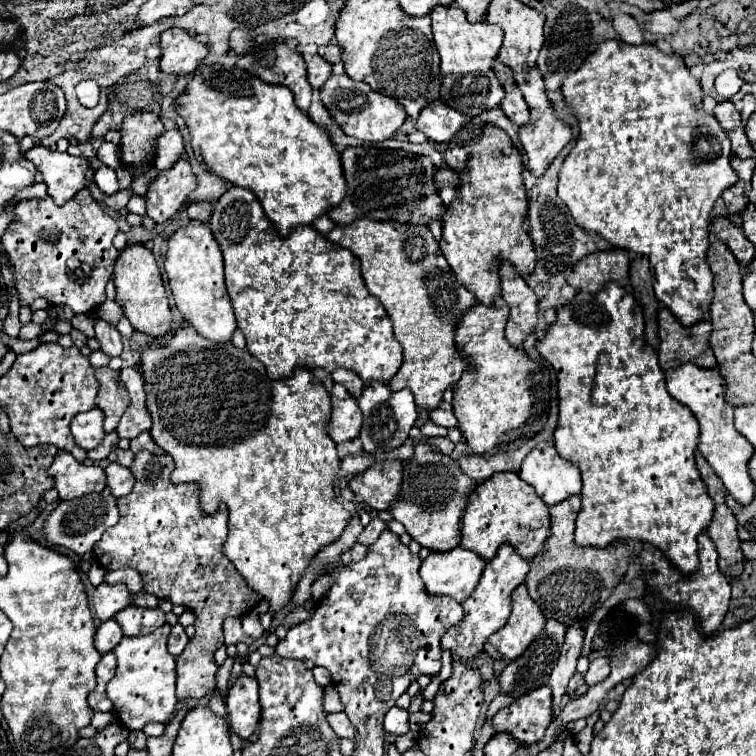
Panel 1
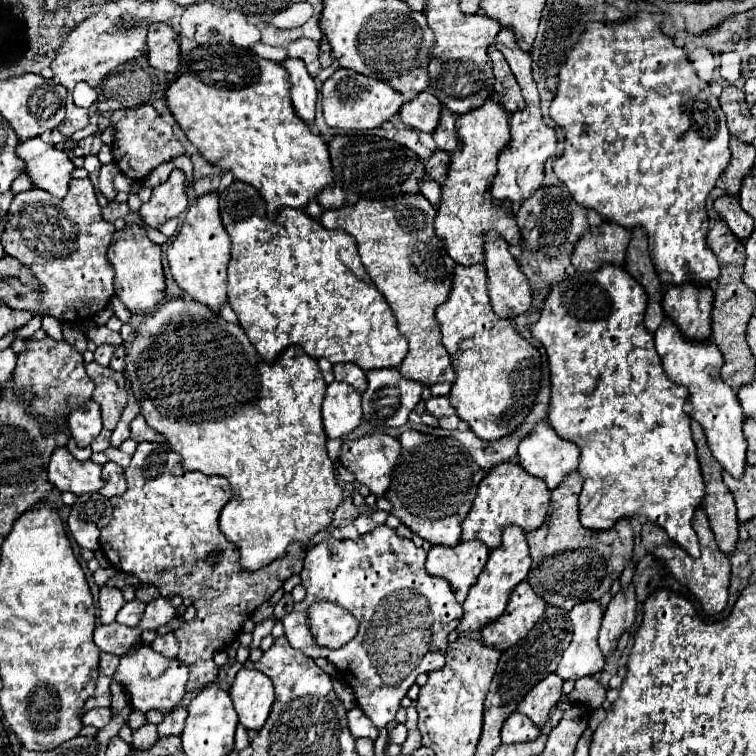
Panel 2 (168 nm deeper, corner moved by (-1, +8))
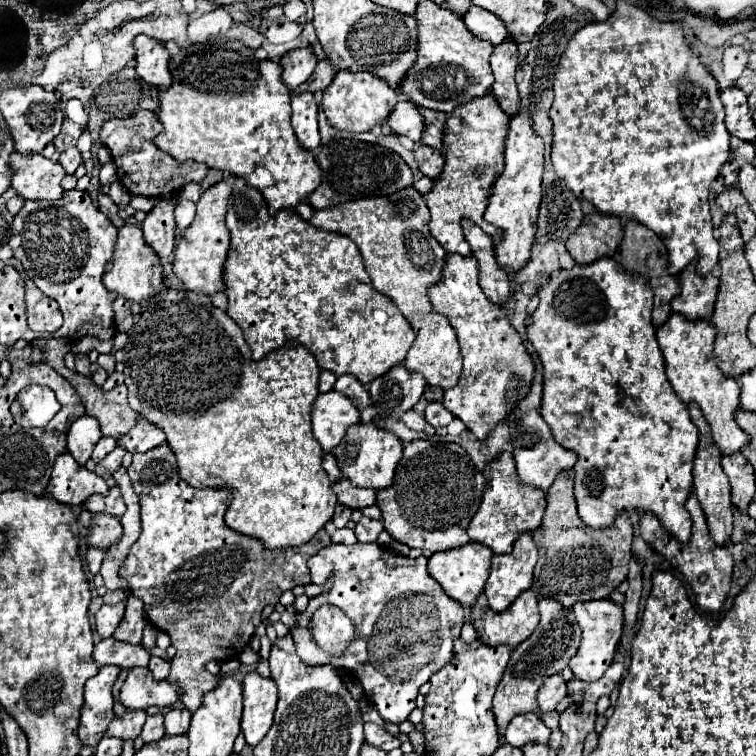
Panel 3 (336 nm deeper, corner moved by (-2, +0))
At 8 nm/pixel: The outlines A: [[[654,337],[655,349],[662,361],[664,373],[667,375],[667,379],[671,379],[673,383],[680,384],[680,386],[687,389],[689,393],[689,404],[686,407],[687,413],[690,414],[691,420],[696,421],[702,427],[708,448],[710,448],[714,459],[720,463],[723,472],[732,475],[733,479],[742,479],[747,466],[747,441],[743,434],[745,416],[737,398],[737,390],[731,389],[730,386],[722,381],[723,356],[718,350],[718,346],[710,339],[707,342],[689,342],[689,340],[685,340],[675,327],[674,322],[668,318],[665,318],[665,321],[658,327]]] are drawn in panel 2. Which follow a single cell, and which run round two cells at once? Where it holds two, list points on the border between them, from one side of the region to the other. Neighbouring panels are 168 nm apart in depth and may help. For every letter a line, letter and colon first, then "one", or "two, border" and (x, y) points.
A: one

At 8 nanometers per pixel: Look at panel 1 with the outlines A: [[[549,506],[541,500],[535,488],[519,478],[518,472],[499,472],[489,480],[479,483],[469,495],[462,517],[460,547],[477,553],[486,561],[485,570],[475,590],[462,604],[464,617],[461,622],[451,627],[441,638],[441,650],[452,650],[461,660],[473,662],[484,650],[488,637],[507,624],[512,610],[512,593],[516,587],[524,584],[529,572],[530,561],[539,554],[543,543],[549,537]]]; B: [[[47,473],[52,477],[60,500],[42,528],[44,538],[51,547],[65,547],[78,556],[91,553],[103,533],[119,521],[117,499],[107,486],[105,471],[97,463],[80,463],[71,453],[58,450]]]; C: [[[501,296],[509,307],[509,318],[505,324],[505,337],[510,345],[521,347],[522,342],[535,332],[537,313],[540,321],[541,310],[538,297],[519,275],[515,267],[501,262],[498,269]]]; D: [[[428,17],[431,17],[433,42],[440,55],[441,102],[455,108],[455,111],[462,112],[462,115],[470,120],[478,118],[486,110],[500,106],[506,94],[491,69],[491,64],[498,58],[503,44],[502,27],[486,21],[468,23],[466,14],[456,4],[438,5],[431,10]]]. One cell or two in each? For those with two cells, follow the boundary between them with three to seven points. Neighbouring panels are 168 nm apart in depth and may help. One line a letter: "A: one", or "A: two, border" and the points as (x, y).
A: two, border (486, 562), (503, 543), (510, 544), (529, 562)
B: two, border (106, 486), (99, 491), (89, 492), (81, 498), (60, 500)
C: one
D: one

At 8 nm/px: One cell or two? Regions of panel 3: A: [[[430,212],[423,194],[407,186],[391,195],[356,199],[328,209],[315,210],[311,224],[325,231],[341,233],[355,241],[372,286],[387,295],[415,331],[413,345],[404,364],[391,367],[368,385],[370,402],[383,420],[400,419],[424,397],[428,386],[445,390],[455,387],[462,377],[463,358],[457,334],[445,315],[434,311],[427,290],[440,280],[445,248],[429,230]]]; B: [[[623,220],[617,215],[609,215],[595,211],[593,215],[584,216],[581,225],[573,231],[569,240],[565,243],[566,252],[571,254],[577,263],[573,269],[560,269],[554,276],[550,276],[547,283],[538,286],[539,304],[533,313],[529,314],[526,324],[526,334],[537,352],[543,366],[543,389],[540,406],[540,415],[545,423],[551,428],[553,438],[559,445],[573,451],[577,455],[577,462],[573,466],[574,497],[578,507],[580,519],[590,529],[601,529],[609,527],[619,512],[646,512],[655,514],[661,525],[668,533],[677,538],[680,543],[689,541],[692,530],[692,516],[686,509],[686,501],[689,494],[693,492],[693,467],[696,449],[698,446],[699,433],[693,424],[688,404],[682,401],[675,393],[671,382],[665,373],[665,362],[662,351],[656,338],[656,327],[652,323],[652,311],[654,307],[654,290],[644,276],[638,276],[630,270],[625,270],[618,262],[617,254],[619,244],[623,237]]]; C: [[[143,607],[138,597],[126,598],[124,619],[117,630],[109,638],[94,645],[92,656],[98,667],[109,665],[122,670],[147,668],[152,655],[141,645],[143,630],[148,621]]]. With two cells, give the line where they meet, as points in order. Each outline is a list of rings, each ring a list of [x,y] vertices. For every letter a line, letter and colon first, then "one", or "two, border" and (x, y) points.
A: two, border (404, 364), (410, 372), (419, 373), (428, 385)
B: two, border (616, 257), (601, 256), (586, 264), (576, 264)
C: two, border (112, 635), (118, 641), (140, 644)

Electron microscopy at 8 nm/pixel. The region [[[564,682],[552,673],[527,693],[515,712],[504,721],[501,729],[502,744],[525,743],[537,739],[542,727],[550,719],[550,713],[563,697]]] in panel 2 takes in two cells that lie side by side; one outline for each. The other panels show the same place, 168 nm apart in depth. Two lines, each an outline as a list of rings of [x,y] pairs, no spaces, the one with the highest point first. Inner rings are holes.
[[[555,673],[548,675],[527,693],[524,699],[520,700],[515,712],[526,715],[541,730],[550,719],[550,713],[563,697],[562,686],[564,682]]]
[[[514,712],[504,721],[501,729],[502,744],[525,743],[534,741],[541,730],[523,713]]]

